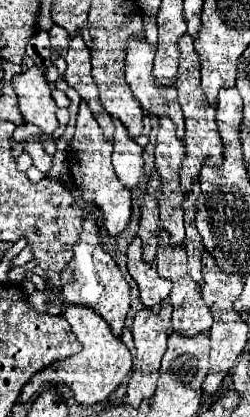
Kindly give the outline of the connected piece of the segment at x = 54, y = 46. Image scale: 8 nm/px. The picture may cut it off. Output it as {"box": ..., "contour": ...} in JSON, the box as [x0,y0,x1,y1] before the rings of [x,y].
{"box":[49,25,69,77],"contour":[[[53,25],[53,29],[49,31],[49,37],[51,37],[51,61],[57,67],[61,77],[65,73],[65,51],[69,45],[69,33],[63,27]]]}

